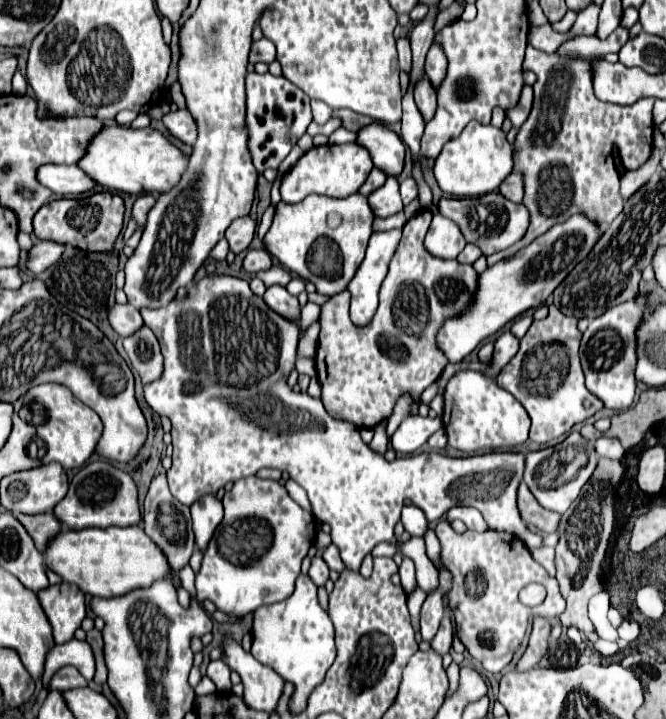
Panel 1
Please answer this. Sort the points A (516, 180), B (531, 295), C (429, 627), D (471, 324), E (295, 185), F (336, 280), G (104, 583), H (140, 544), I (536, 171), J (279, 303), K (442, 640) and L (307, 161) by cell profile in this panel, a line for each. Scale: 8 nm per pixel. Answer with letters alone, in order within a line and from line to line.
A
B D
C
E L
F
G H
I
J
K

